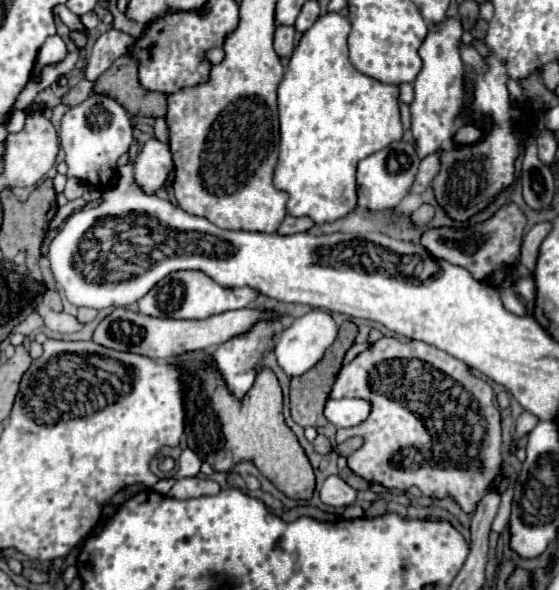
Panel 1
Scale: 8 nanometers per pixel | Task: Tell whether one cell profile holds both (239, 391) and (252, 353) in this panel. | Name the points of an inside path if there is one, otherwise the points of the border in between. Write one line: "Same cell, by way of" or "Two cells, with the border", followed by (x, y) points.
Same cell, by way of (236, 384), (230, 373)

